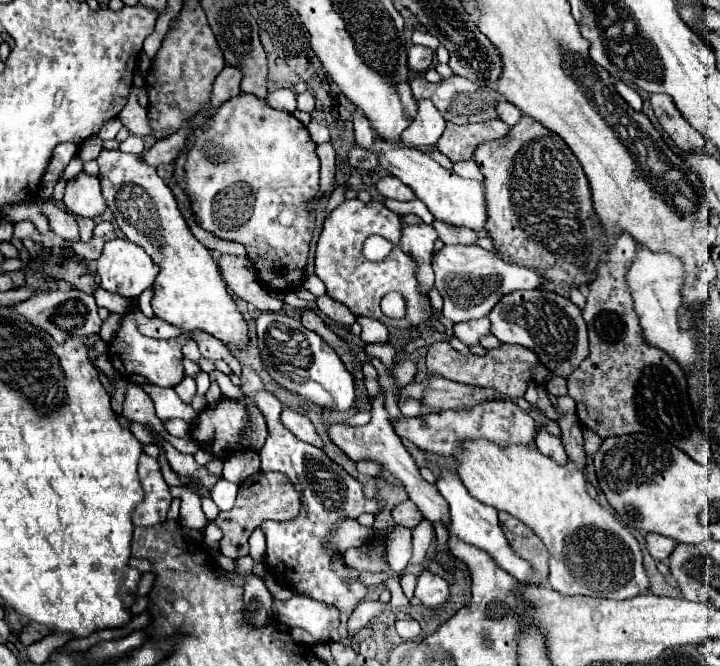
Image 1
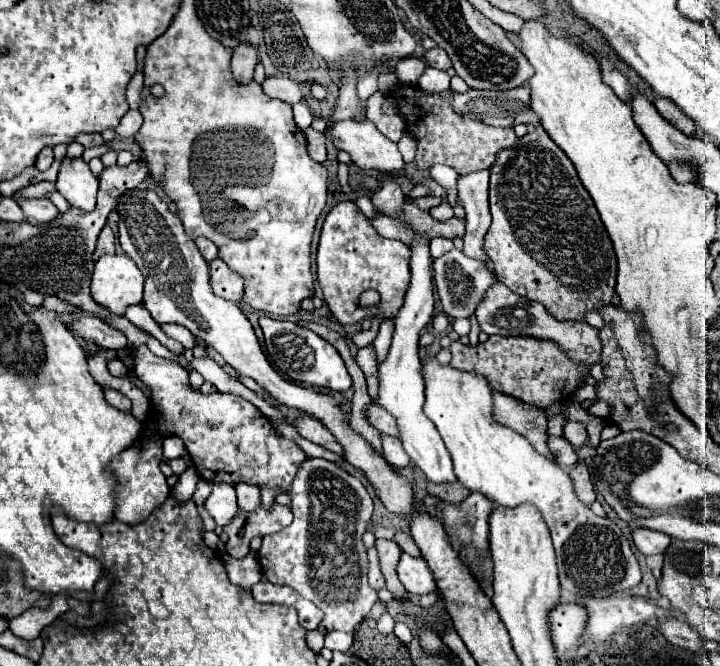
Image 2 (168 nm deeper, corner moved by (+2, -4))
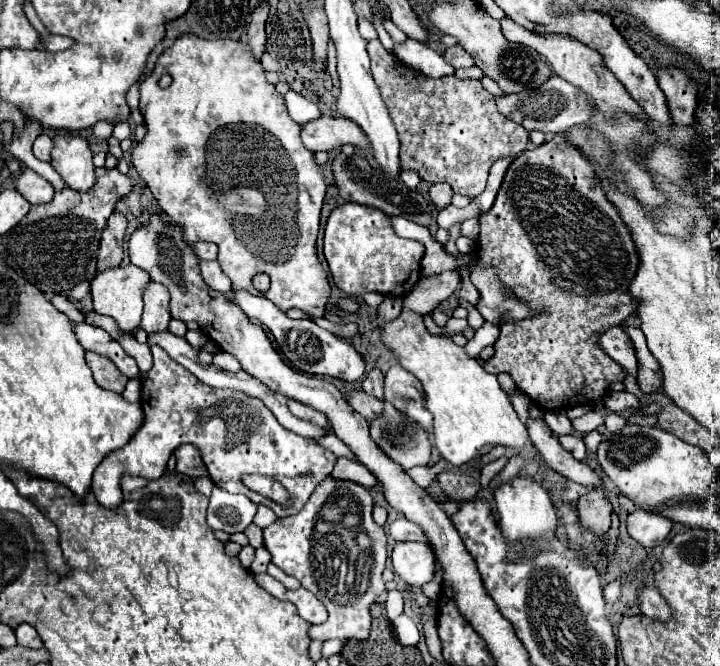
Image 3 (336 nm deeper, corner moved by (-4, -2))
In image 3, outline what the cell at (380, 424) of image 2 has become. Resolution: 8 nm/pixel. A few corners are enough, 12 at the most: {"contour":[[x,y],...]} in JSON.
{"contour":[[352,391],[344,397],[356,413],[372,421],[382,413],[382,401]]}

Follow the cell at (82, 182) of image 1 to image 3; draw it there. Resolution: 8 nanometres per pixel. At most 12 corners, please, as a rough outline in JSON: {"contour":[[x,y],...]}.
{"contour":[[56,133],[52,167],[70,189],[96,183],[88,141]]}

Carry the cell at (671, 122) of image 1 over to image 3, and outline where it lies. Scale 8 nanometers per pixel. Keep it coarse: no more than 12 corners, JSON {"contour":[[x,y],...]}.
{"contour":[[658,69],[672,123],[692,127],[696,83],[684,69]]}

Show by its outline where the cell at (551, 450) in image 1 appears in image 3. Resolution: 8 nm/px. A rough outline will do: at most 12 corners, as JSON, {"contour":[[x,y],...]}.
{"contour":[[560,435],[558,441],[578,461],[584,461],[584,441],[574,435]]}

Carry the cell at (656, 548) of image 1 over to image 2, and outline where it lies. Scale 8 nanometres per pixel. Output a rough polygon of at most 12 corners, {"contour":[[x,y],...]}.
{"contour":[[636,529],[634,545],[642,555],[664,553],[670,537],[652,529]]}

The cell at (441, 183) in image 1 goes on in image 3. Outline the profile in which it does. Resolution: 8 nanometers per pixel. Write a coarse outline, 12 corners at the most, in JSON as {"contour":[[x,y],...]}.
{"contour":[[320,115],[300,129],[310,151],[344,143],[368,149],[368,137],[354,121]]}

